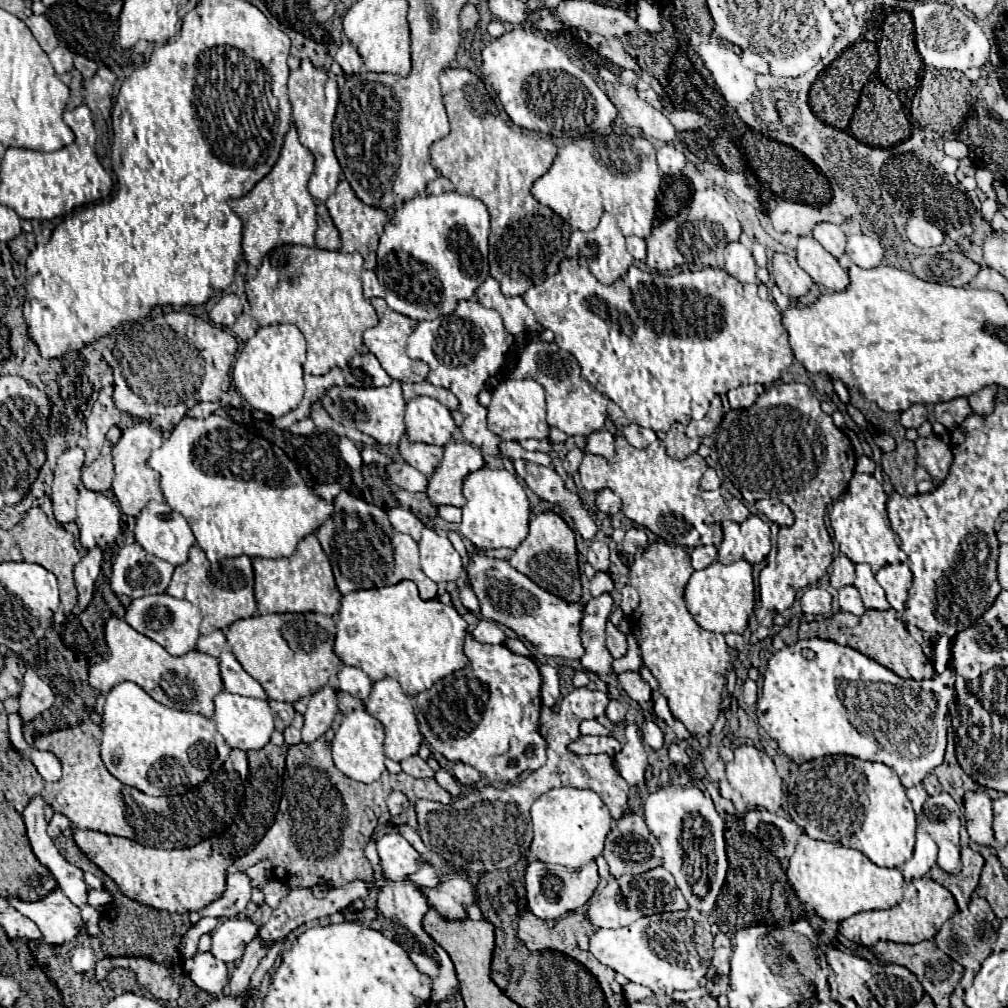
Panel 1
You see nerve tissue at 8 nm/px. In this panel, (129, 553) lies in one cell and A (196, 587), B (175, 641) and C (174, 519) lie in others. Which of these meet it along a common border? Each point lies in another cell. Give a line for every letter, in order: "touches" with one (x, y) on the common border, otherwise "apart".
A: touches (171, 579)
B: touches (149, 594)
C: touches (154, 555)

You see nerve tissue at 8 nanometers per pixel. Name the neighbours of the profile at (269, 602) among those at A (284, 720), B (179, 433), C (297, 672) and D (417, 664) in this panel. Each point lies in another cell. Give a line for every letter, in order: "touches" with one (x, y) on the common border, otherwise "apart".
A: apart
B: touches (284, 556)
C: touches (298, 612)
D: touches (338, 607)

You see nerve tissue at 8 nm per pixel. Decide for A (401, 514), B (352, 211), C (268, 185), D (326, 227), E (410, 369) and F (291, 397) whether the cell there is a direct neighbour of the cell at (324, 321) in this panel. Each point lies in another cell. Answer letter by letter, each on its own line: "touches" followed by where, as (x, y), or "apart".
A: apart
B: touches (355, 252)
C: touches (282, 245)
D: touches (326, 249)
E: touches (375, 324)
F: touches (274, 323)

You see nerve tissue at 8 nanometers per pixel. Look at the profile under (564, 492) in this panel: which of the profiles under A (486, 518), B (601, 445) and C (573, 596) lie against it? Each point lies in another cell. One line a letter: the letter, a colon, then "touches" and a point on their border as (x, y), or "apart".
A: touches (515, 472)
B: apart
C: touches (566, 522)

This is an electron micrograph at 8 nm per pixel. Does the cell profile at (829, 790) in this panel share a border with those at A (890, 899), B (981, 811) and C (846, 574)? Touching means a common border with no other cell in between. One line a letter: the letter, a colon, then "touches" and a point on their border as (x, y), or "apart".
A: touches (843, 845)
B: apart
C: apart

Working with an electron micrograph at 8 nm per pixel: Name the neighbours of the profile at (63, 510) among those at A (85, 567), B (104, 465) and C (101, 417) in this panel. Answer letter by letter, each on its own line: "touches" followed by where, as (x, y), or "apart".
A: apart
B: touches (81, 472)
C: touches (84, 459)

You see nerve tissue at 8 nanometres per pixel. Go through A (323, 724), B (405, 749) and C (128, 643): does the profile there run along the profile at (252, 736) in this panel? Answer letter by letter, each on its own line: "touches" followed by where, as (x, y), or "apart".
A: apart
B: apart
C: touches (213, 703)

